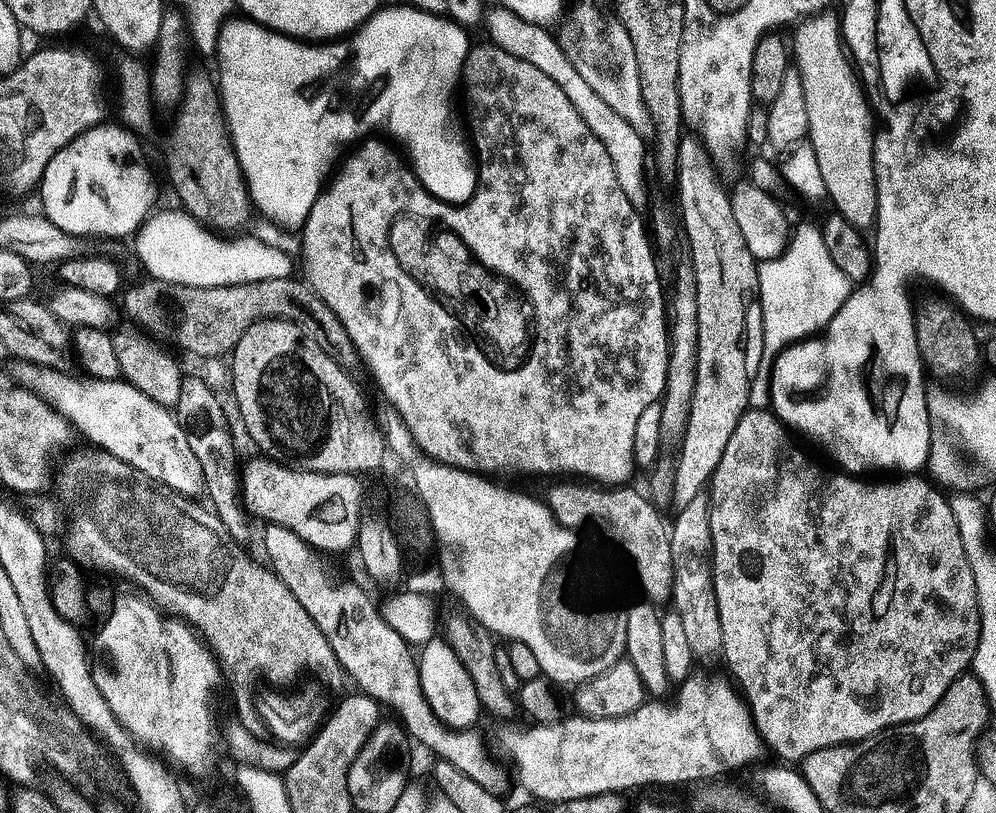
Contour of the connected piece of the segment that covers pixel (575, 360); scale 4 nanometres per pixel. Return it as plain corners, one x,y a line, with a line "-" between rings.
488,42
488,43
485,43
485,45
486,45
486,46
485,46
485,48
480,48
480,46
476,46
476,47
473,47
473,49
472,49
472,51
471,51
471,52
469,52
469,54
468,54
468,61
466,61
466,63
465,63
465,64
464,64
464,75
463,75
463,77
462,77
462,92
463,92
463,95
464,95
464,92
465,92
465,94
466,94
466,95
468,95
468,116
469,116
469,118
470,118
470,119
472,119
472,132
471,132
471,128
470,128
470,136
471,136
471,139
472,139
472,140
473,140
473,141
474,141
474,152
475,152
475,155
476,155
476,156
477,156
477,157
478,157
478,171
479,171
479,173
480,173
480,184
479,184
479,186
478,186
478,187
476,187
476,193
475,193
475,194
474,194
474,198
473,198
473,199
472,199
472,201
471,201
471,202
470,202
470,203
469,203
469,204
447,204
447,203
446,203
446,202
442,202
442,201
441,201
441,200
439,200
439,199
438,199
438,198
434,198
434,197
433,197
433,196
431,196
431,194
429,194
429,192
428,192
428,191
426,191
426,190
425,190
425,188
424,188
424,187
423,187
423,186
422,186
422,182
421,182
421,181
420,181
420,180
419,180
419,178
418,178
418,177
417,177
417,176
416,176
416,173
415,173
415,172
413,172
413,171
412,171
412,169
411,169
411,167
409,167
409,165
408,165
408,164
407,164
407,163
406,163
406,160
405,160
405,157
404,157
404,156
403,156
403,155
401,155
401,153
400,153
400,152
399,152
399,151
397,151
397,149
396,149
396,148
395,148
395,147
392,147
392,148
393,148
393,149
392,149
392,148
387,148
387,146
386,146
386,145
384,145
384,144
383,144
383,142
384,142
384,143
385,143
385,141
384,141
384,140
383,140
383,139
380,139
380,138
368,138
368,139
365,139
365,140
364,140
364,141
363,141
363,143
361,143
361,144
360,144
360,145
359,145
359,147
357,147
357,148
356,148
356,149
355,149
355,151
353,151
353,152
352,152
352,153
351,153
351,155
352,155
352,154
353,154
353,156
352,156
352,157
350,157
350,156
351,156
351,155
349,155
349,156
348,156
348,157
347,157
347,159
345,159
345,160
344,160
344,161
343,161
343,164
344,164
344,163
345,163
345,164
344,164
344,169
342,169
342,168
343,168
343,164
342,164
342,167
341,167
341,168
340,168
340,169
339,169
339,172
340,172
340,171
341,171
341,172
340,172
340,177
338,177
338,176
339,176
339,172
338,172
338,175
337,175
337,176
336,176
336,177
335,177
335,179
333,179
333,180
332,180
332,181
331,181
331,183
329,183
329,184
328,184
328,185
327,185
327,187
325,187
325,189
324,189
324,191
323,191
323,192
321,192
321,193
320,193
320,197
319,197
319,198
318,198
318,202
314,202
314,210
310,210
310,214
309,214
309,215
308,215
308,221
307,221
307,222
305,222
305,223
304,223
304,226
303,226
303,229
302,229
302,235
304,235
304,264
305,264
305,266
306,266
306,268
307,268
307,270
308,270
308,278
309,278
309,280
310,280
310,281
311,281
311,282
312,282
312,286
313,286
313,288
314,288
314,289
316,289
316,290
317,290
317,292
316,292
316,294
317,294
317,295
318,295
318,296
319,296
319,299
321,299
321,300
324,300
324,302
325,302
325,303
326,303
326,304
328,304
328,306
330,306
330,308
332,308
332,310
334,310
334,314
336,314
336,315
337,315
337,316
338,316
338,318
340,318
340,319
341,319
341,322
342,322
342,324
343,324
343,326
345,326
345,328
346,328
346,330
347,330
347,331
348,331
348,334
349,334
349,336
350,336
350,338
351,338
351,339
352,339
352,340
353,340
353,342
354,342
354,346
355,346
355,347
356,347
356,350
357,350
357,352
359,352
359,359
360,359
360,360
361,360
361,361
363,361
363,363
364,363
364,364
365,364
365,362
366,362
366,363
368,363
368,368
369,368
369,370
370,370
370,371
372,371
372,376
373,376
373,378
374,378
374,379
376,379
376,384
377,384
377,386
378,386
378,387
380,387
380,392
381,392
381,394
382,394
382,395
384,395
384,397
383,397
383,399
384,399
384,400
385,400
385,401
387,401
387,403
389,403
389,404
391,404
391,405
392,405
392,408
393,408
393,409
394,409
394,410
398,410
398,414
402,414
402,422
406,422
406,426
407,426
407,427
408,427
408,429
409,429
409,430
410,430
410,434
414,434
414,442
415,442
415,443
416,443
416,444
417,444
417,445
418,445
418,447
419,447
419,448
421,448
421,450
423,450
423,452
424,452
424,455
426,455
426,456
428,456
428,457
429,457
429,458
431,458
431,459
432,459
432,460
433,460
433,461
434,461
434,463
436,463
436,464
444,464
444,465
445,465
445,466
447,466
447,468
458,468
458,469
460,469
460,471
462,471
462,472
467,472
467,473
469,473
469,474
478,474
478,473
482,473
482,474
492,474
492,473
488,473
488,472
525,472
525,474
526,474
526,475
528,475
528,476
556,476
556,477
552,477
552,478
579,478
579,479
580,479
580,480
581,480
581,481
584,481
584,482
591,482
591,483
593,483
593,484
595,484
595,485
597,485
597,486
624,486
624,485
627,485
627,484
628,484
628,483
629,483
629,481
631,481
631,480
628,480
628,479
630,479
630,478
631,478
631,476
632,476
632,471
634,471
634,470
635,470
635,471
637,471
637,468
638,468
638,465
637,465
637,463
636,463
636,461
635,461
635,458
636,458
636,435
637,435
637,434
638,434
638,422
642,422
642,414
646,414
646,410
650,410
650,406
654,406
654,405
655,405
655,404
660,404
660,403
661,403
661,401
663,401
663,398
664,398
664,391
665,391
665,390
666,390
666,382
667,382
667,381
668,381
668,309
667,309
667,307
666,307
666,284
665,284
665,281
664,281
664,280
663,280
663,279
662,279
662,277
661,277
661,274
660,274
660,266
659,266
659,263
658,263
658,256
657,256
657,253
656,253
656,252
655,252
655,251
654,251
654,244
653,244
653,241
652,241
652,240
651,240
651,239
650,239
650,232
649,232
649,229
648,229
648,228
647,228
647,227
646,227
646,220
645,220
645,217
644,217
644,220
643,220
643,218
642,218
642,217
640,217
640,216
639,216
639,214
638,214
638,213
636,213
636,212
639,212
639,211
638,211
638,208
637,208
637,205
635,205
635,204
632,204
632,203
631,203
631,202
630,202
630,198
626,198
626,190
622,190
622,182
618,182
618,174
617,174
617,173
616,173
616,171
615,171
615,170
614,170
614,162
610,162
610,154
606,154
606,146
602,146
602,142
601,142
601,141
600,141
600,140
599,140
599,138
598,138
598,137
596,137
596,135
595,135
595,134
594,134
594,130
590,130
590,126
586,126
586,122
582,122
582,114
578,114
578,110
574,110
574,105
572,105
572,103
570,103
570,98
566,98
566,93
564,93
564,91
562,91
562,86
557,86
557,85
556,85
556,84
555,84
555,82
553,82
553,81
552,81
552,80
551,80
551,79
550,79
550,78
546,78
546,74
542,74
542,70
537,70
537,69
536,69
536,67
534,67
534,66
530,66
530,62
522,62
522,58
514,58
514,54
506,54
506,50
502,50
502,49
501,49
501,48
497,48
497,47
496,47
496,45
495,45
495,44
493,44
493,43
491,43
491,42

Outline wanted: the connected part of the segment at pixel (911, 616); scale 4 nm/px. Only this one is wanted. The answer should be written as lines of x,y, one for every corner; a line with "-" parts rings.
747,411
711,480
709,516
713,530
712,565
716,577
718,614
724,635
723,659
728,659
731,679
747,701
767,751
781,756
784,762
802,762
810,754
818,754
818,750
873,740
881,732
898,728
901,724
913,724
934,711
956,679
973,667
980,645
980,599
976,575
972,563
968,561
962,530
949,497
944,497
931,479
896,478
893,484
867,484
864,481
867,479
852,474
831,476
823,472
792,439
793,433
771,411

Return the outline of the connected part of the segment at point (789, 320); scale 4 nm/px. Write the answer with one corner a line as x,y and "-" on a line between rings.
804,224
791,233
783,255
776,260
766,260
759,265
760,290
758,300
768,300
768,327
762,330
762,344
772,344
771,353
779,354
817,334
823,333
828,324
842,310
842,306
852,297
854,285
851,280
834,266
827,254
822,255
822,232
819,227

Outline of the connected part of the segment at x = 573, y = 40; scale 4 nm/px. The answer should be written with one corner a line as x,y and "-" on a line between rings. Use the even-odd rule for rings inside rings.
580,4
576,8
577,32
572,32
568,40
563,41
564,52
574,62
578,74
586,78
590,90
612,107
645,142
651,141
656,135
654,122
650,118
650,110
646,110
646,102
642,98
642,78
638,70
638,58
634,50
634,42
630,42
630,34
619,22
613,22
607,28
600,12
592,4

